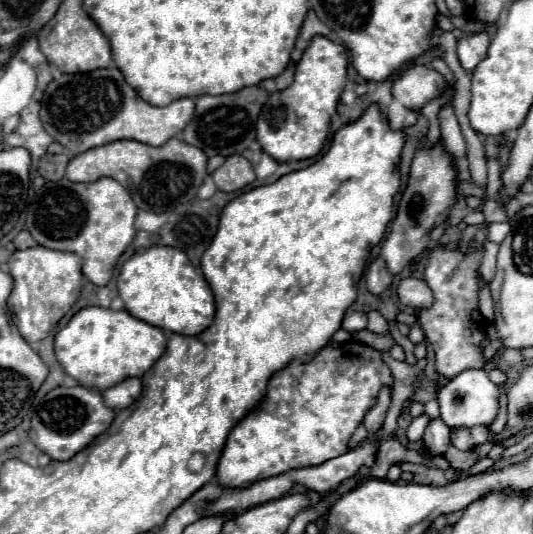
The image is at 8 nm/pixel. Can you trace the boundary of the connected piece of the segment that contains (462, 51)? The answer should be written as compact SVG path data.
M487 32L463 36L457 44L457 56L459 56L461 66L467 72L473 72L473 68L485 58L487 46L489 46L489 34Z

